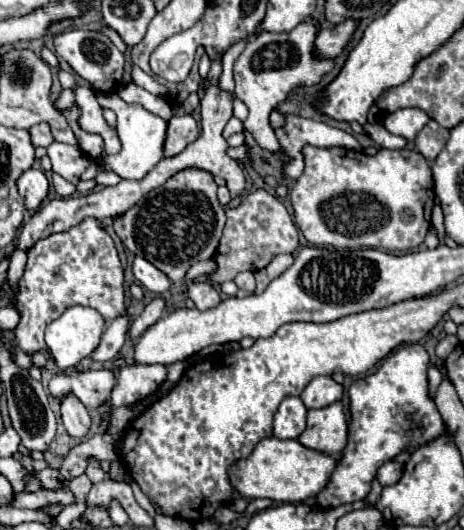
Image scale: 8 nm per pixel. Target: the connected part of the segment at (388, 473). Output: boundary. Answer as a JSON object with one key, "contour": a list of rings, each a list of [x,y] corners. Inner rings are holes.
{"contour":[[[391,460],[391,462],[387,462],[387,464],[383,464],[383,466],[379,468],[377,480],[379,480],[381,486],[391,486],[391,484],[397,484],[397,482],[399,482],[401,474],[403,474],[403,464]]]}

